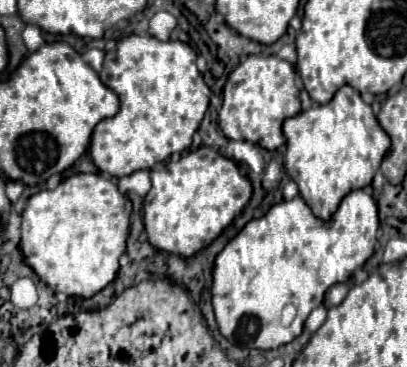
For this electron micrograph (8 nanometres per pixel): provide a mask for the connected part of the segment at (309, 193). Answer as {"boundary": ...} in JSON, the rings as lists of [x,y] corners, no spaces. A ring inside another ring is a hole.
{"boundary":[[[342,86],[328,104],[314,104],[310,110],[300,112],[294,118],[284,122],[284,136],[288,138],[286,146],[286,174],[298,184],[300,196],[306,200],[314,216],[322,220],[330,220],[332,214],[338,210],[342,198],[356,188],[364,188],[372,184],[376,170],[380,168],[382,158],[390,150],[391,141],[388,134],[380,128],[372,108],[362,100],[358,92],[350,86]]]}

